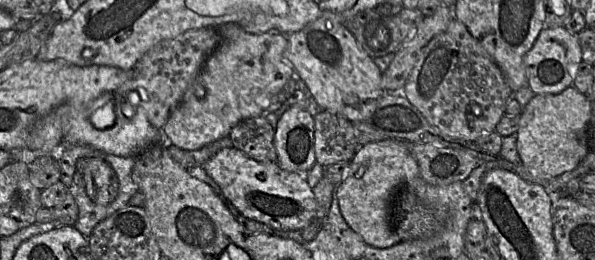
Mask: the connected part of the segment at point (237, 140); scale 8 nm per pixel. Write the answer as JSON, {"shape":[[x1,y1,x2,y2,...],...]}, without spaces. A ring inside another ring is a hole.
{"shape":[[264,116,242,120,229,136,233,147,260,162,277,162,275,129]]}

